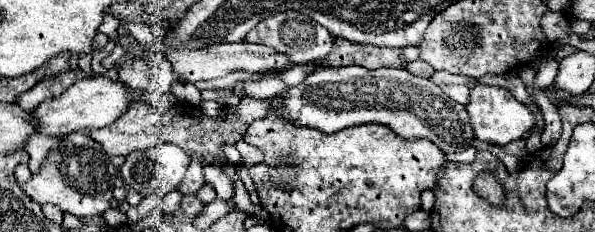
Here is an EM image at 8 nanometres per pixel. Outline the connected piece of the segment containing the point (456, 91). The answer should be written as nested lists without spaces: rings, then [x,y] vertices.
[[[440,85],[442,87],[442,91],[450,97],[450,99],[454,99],[454,101],[458,101],[458,103],[462,103],[462,105],[466,105],[468,103],[468,87],[466,85]]]

